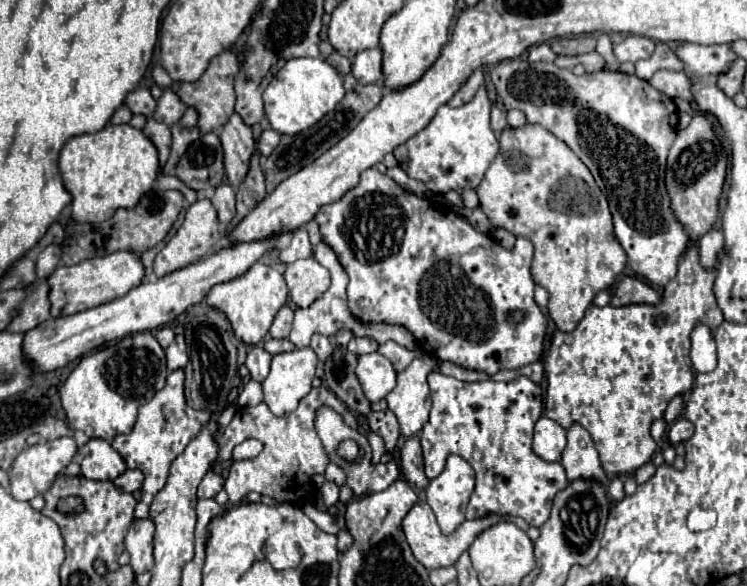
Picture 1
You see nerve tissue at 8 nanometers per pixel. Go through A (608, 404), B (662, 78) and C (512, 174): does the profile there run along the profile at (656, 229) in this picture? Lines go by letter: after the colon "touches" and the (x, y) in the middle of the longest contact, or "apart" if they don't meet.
A: touches (677, 265)
B: touches (659, 91)
C: touches (594, 181)

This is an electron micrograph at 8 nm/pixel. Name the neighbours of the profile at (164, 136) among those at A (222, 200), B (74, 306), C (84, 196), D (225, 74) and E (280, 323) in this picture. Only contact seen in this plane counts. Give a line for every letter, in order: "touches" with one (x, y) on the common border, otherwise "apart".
A: apart
B: apart
C: touches (153, 146)
D: apart
E: apart

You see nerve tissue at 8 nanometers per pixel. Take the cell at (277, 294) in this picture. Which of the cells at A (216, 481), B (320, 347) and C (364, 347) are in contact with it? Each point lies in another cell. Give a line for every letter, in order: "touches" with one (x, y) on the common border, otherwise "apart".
A: apart
B: apart
C: apart

